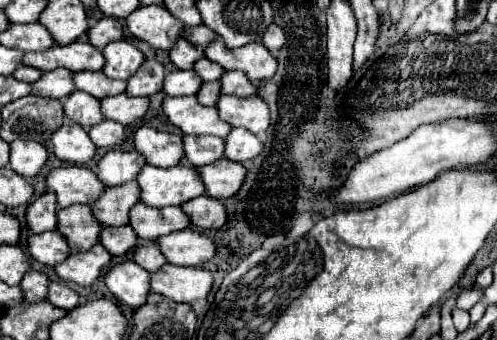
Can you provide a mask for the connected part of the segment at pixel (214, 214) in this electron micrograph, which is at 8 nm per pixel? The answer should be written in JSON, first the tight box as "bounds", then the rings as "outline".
{"bounds":[181,196,227,230],"outline":[[[199,196],[199,198],[193,198],[189,202],[185,202],[185,206],[181,206],[187,210],[189,214],[189,220],[195,228],[201,228],[201,230],[215,230],[215,228],[221,228],[227,220],[227,212],[225,212],[225,206],[211,198],[211,196]]]}

